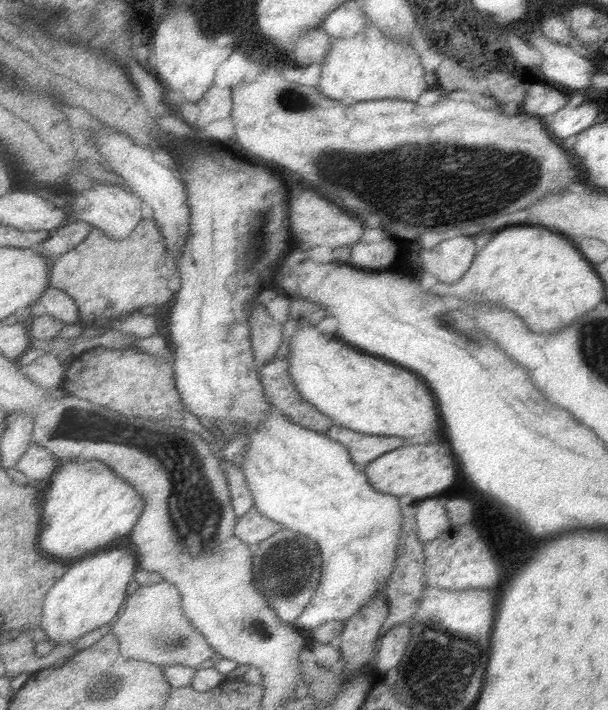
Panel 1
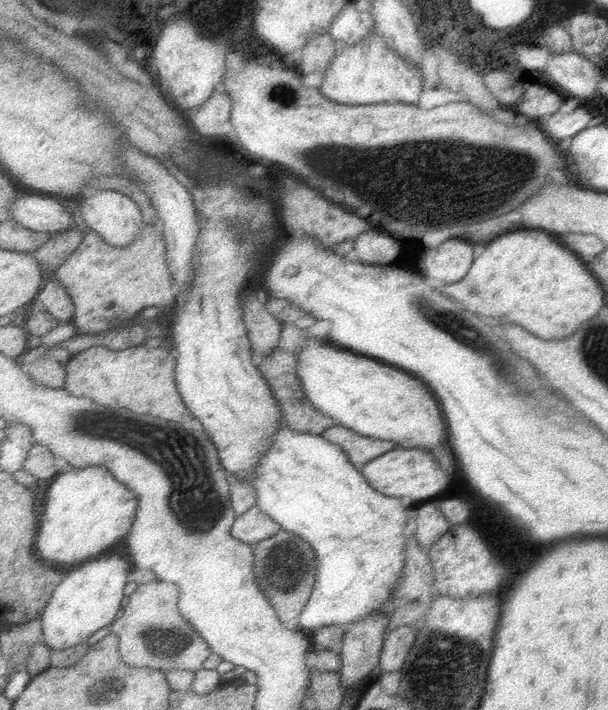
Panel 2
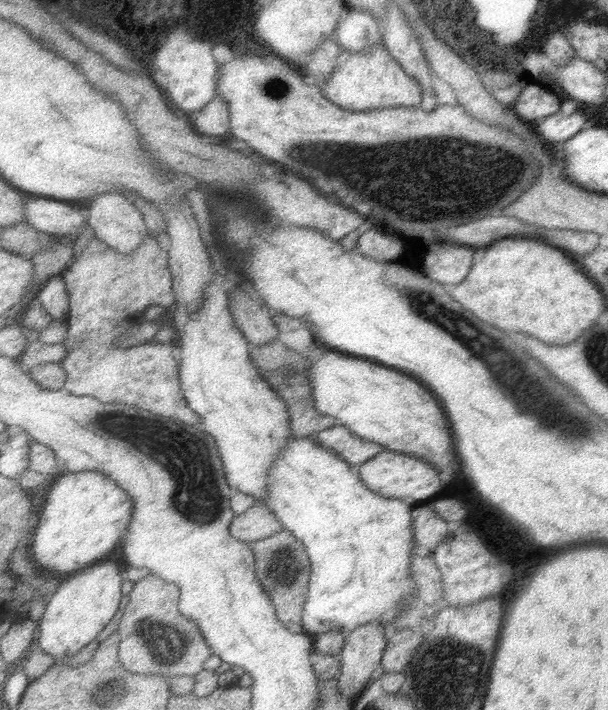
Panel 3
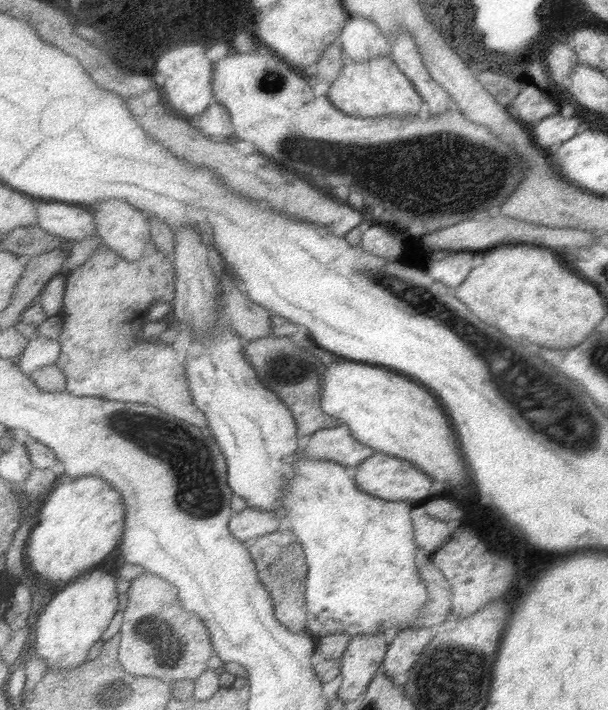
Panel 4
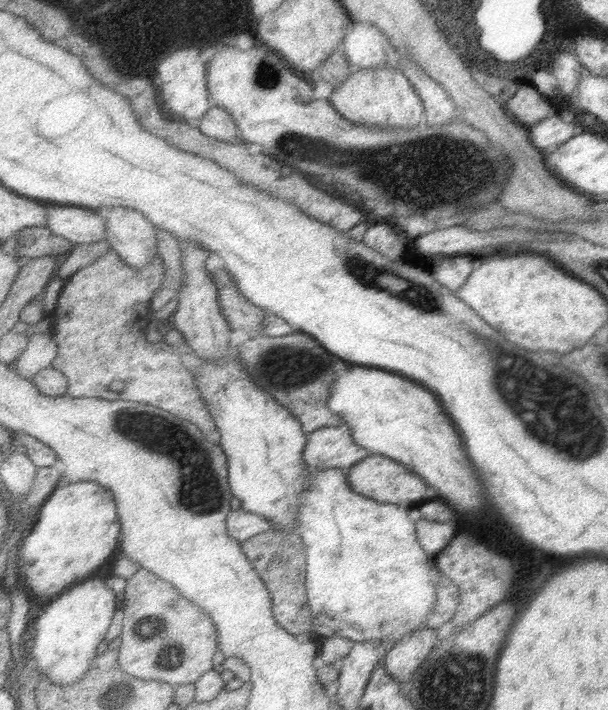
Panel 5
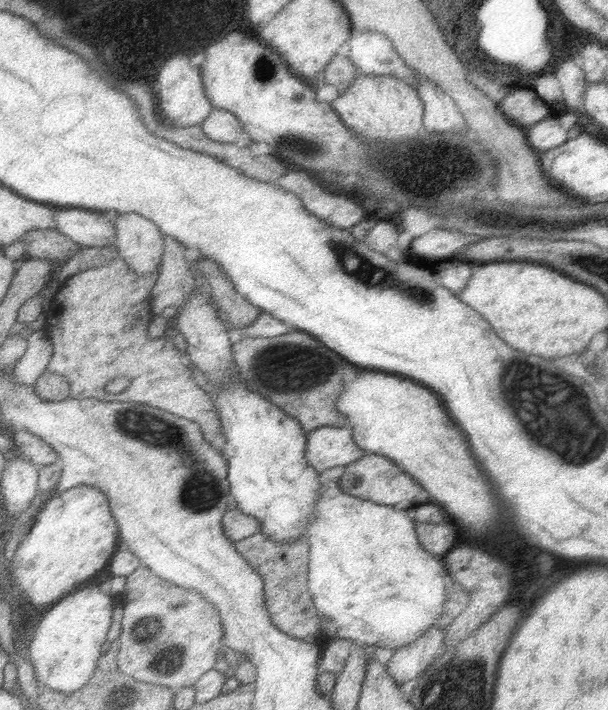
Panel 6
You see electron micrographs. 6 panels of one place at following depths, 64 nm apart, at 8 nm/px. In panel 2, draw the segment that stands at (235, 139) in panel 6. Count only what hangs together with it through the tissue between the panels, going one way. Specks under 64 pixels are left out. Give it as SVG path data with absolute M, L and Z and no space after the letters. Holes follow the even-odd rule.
M215 92L203 106L199 106L197 110L197 118L193 122L195 132L205 134L205 136L215 136L217 128L233 118L233 108L235 108L235 100L231 98L229 92Z

